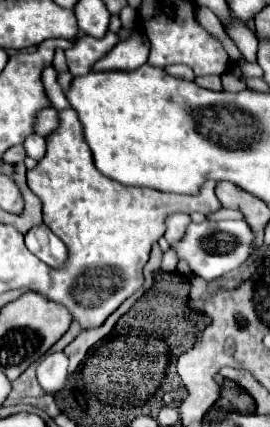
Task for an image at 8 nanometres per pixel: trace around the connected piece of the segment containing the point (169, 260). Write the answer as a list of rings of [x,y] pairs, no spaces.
[[[172,249],[166,251],[162,258],[161,270],[165,272],[174,272],[178,264],[178,258]]]

